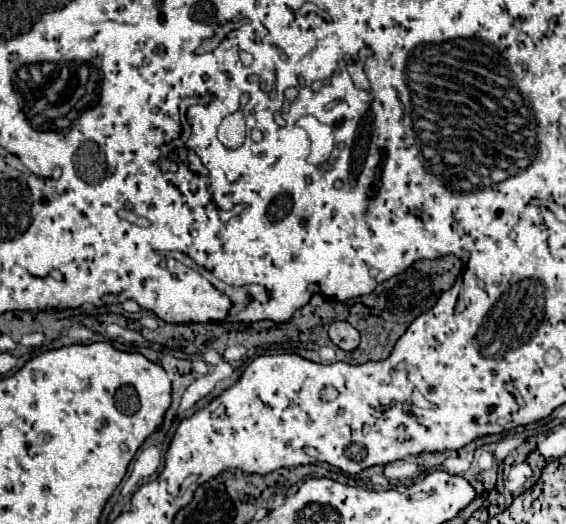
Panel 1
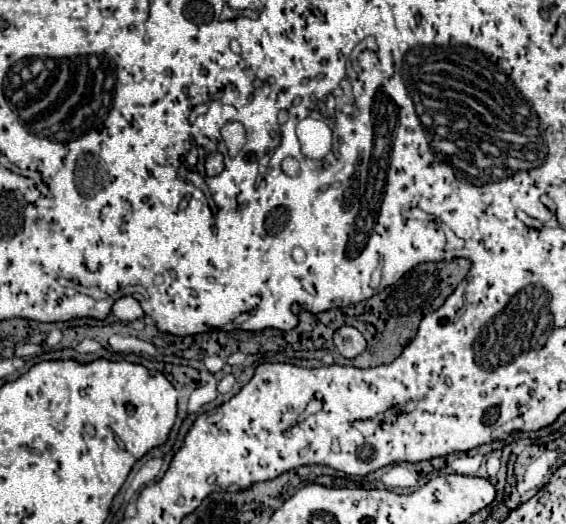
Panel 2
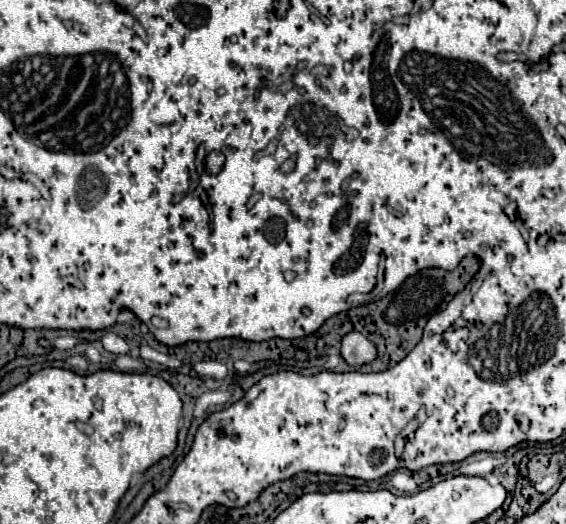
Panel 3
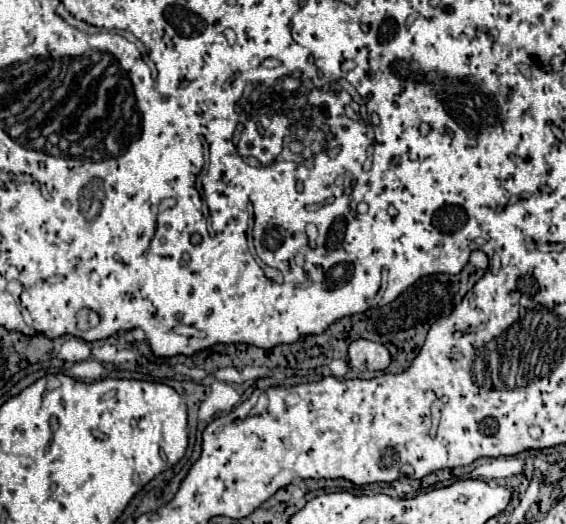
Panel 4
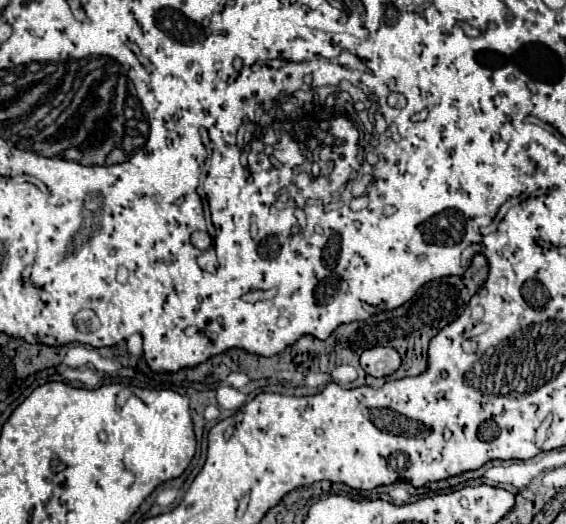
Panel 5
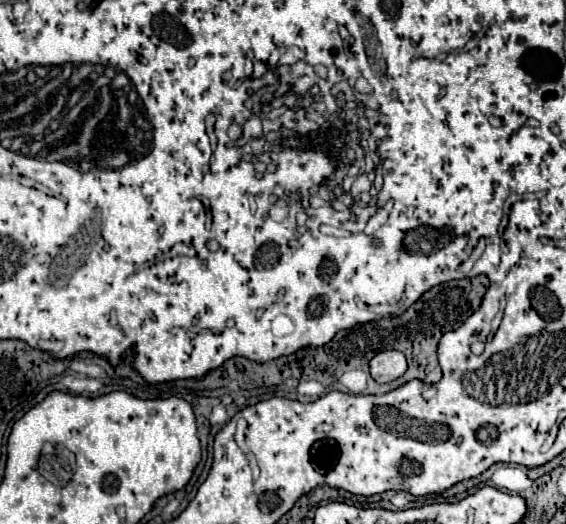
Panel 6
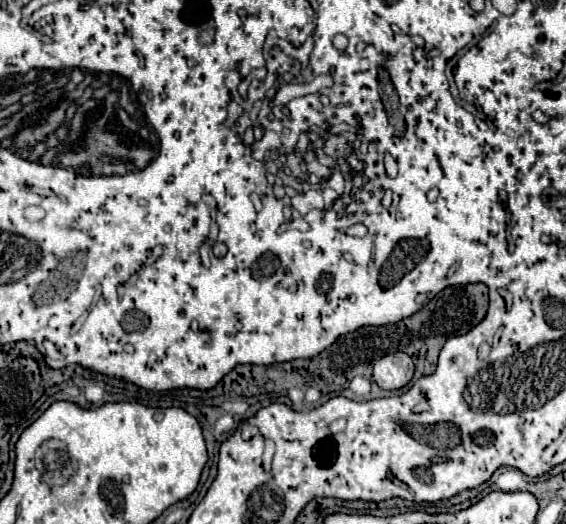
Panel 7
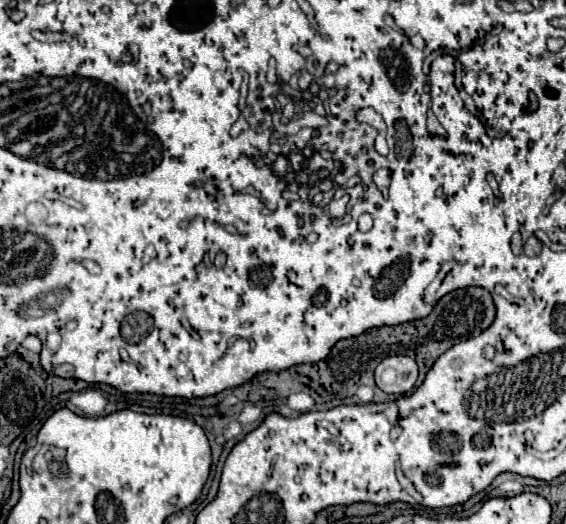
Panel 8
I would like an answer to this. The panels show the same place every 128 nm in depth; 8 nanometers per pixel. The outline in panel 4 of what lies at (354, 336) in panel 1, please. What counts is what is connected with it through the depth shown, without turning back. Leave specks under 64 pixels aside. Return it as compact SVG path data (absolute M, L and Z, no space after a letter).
M370 340L352 342L348 350L348 358L350 358L350 366L358 370L374 370L374 372L386 370L392 362L388 348Z

